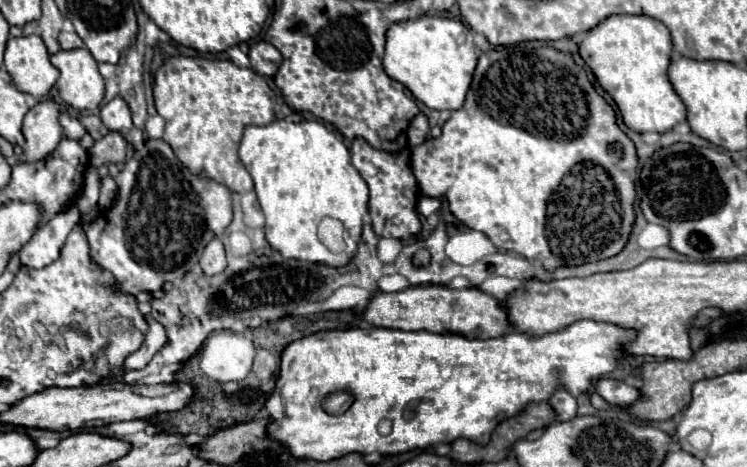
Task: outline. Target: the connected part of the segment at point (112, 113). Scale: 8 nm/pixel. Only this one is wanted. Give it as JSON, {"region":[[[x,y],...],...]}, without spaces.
{"region":[[[114,97],[100,109],[100,119],[110,131],[128,131],[132,129],[132,117],[130,107],[122,97]]]}

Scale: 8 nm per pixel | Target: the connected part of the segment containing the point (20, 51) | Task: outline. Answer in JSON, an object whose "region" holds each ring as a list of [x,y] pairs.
{"region":[[[38,35],[8,37],[4,65],[16,87],[36,99],[48,95],[58,79],[58,69],[50,63],[46,45]]]}

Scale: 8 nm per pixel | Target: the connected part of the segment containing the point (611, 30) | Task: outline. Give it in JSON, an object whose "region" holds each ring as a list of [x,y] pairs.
{"region":[[[610,15],[588,31],[586,39],[578,43],[578,53],[592,69],[600,87],[618,105],[628,129],[666,133],[676,123],[686,121],[686,107],[666,75],[672,39],[664,23],[646,15]]]}

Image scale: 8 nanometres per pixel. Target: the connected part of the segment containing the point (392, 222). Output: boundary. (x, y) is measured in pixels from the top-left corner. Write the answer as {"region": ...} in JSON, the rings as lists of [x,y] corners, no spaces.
{"region":[[[356,137],[352,141],[352,165],[360,171],[364,181],[370,187],[370,217],[372,217],[372,229],[378,237],[394,237],[400,241],[408,241],[416,237],[422,229],[418,213],[416,213],[416,201],[420,195],[416,177],[410,167],[410,149],[402,149],[398,153],[388,153],[382,149],[374,149],[366,139]]]}

